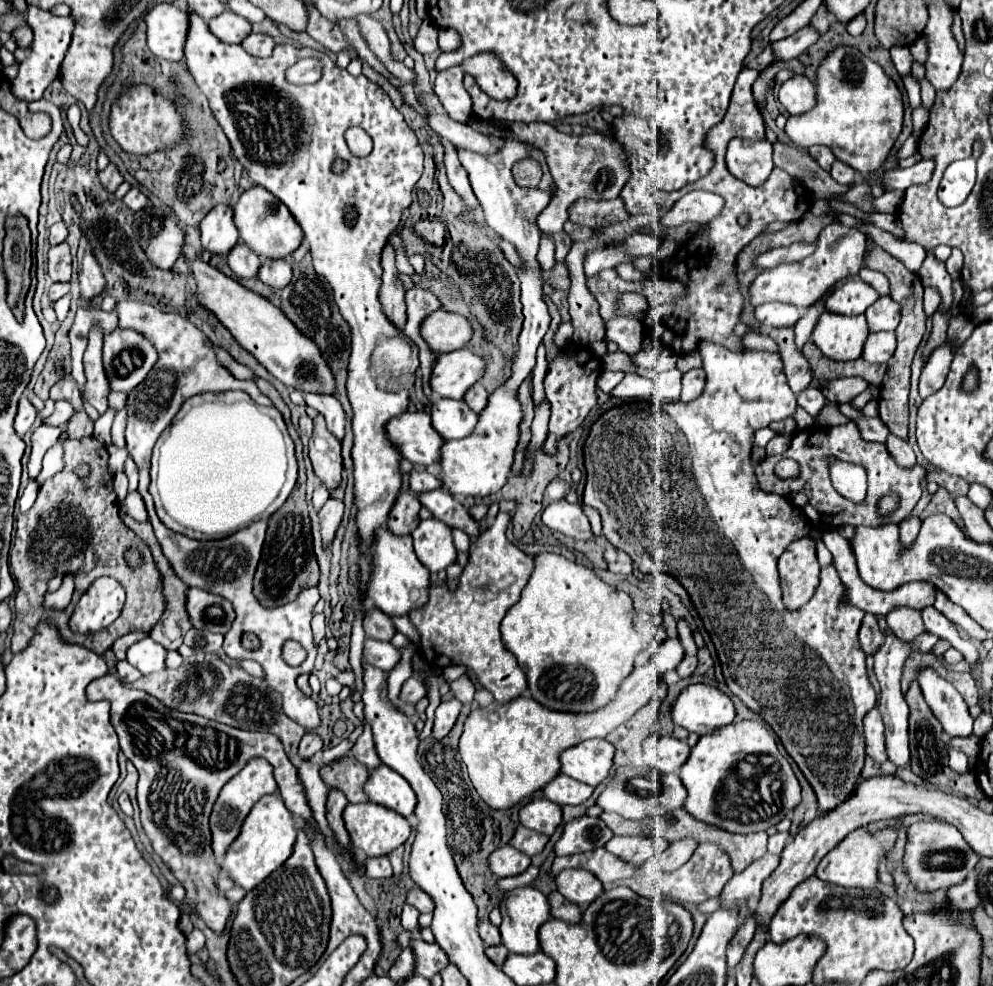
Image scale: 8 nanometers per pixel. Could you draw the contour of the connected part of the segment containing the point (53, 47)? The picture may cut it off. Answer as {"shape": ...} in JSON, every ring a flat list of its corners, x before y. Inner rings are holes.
{"shape":[[35,6,28,7,26,17,28,17,28,25,34,31,34,45,32,45,34,49,28,51,28,57,20,63,18,77,12,79,10,85,12,85,14,95,18,95,18,99,30,103,30,101,38,101,42,97,44,89,58,77,58,69,60,69,60,63,70,45,76,23,72,17,54,17,50,11,44,11]]}

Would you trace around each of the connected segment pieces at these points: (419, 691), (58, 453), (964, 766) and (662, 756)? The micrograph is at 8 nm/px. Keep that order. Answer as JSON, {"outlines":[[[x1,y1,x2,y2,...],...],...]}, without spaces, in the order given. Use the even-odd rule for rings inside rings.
{"outlines":[[[410,677,408,681,404,681,402,691,400,691,400,699,402,699,404,703,416,705,424,695,426,695,426,687,424,687,416,677]],[[62,433,62,437,60,437,60,441,58,441,58,445,56,447,52,447,48,453,46,453,46,457,44,457,44,465,42,465,42,471,40,471,40,475,38,475,38,479,34,479,38,485,42,485,48,477,52,477,54,473,58,473,62,467,64,467,63,463,63,442,66,439,66,433]],[[950,751,950,767,954,769,954,771,960,771,960,773,968,773,968,771,972,771,970,769,970,765,968,765,968,757,964,755,964,753,960,753,960,751]],[[650,735,644,741,644,751,646,751,646,765,662,771,662,773,674,773,676,769,682,767,682,763,690,755,690,747,686,741,680,741,672,735,666,737,656,737]]]}

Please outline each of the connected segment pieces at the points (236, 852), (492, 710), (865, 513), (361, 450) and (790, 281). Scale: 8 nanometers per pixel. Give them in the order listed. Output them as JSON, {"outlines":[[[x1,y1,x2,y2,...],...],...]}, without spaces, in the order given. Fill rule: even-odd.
{"outlines":[[[266,795,252,807,248,817,244,819,240,835,228,847,224,861,220,863,220,869,228,873,238,887,250,891,290,857,294,841,296,841,296,821,292,813,286,809,280,795]],[[636,665,634,671,622,681,618,693,608,703,608,707,592,711,590,715,546,711,546,709,540,707,538,701,534,701,532,697,524,697,524,695,504,703,504,707,498,707,494,703,488,709,474,709,468,715,468,719,464,721,464,733,462,733,460,743,458,743,462,761,468,767,468,775,470,775,470,781,472,781,474,789,494,809,510,809,510,807,514,807,520,799,532,795,536,789,542,789,550,779,554,779,558,775,558,771,560,771,558,755,564,749,574,747,574,745,578,745,582,741,586,741,586,739,606,737,618,725,626,723,642,705,646,705,650,701,650,697,658,689,660,681,662,679,658,679,658,671,654,671,654,667,650,667,650,665]],[[848,421,844,425,828,427,828,429,822,429,822,431,812,431,812,429,798,431,792,439,790,449,784,455,766,457,762,463,758,463,756,477,758,477,758,483,760,483,762,491,778,493,778,495,786,497,790,503,794,503,796,507,800,507,804,511,804,515,810,519,810,523,816,529,824,531,824,529,834,529,834,527,844,525,844,523,850,523,854,527,878,527,882,523,900,523,914,509,914,505,920,499,920,481,924,479,924,467,920,467,920,465,916,465,912,469,898,467,882,443,864,441,860,437,858,425,854,421],[826,455,834,455,840,461,850,461,850,463,858,463,858,465,866,467,866,473,868,473,866,503,852,503,836,492,830,477,828,477],[780,459,794,459,800,465,798,477,780,479,774,473,774,467],[888,493,898,493,900,503,888,517,882,519,880,513,878,513,878,501]],[[188,9,188,13,190,13,190,33,188,33,188,37,186,37,186,47,184,47,184,57,186,57,186,65,188,65,188,71,192,73,192,77,194,77,194,81,198,83,198,87,200,87,200,91,208,97,208,101,210,101,210,109,212,109,212,113,214,113,214,117,216,117,216,121,220,123,220,127,224,129,224,133,226,133,226,137,228,137,228,141,230,141,230,145,232,145,232,149,234,149,234,155,238,157,238,161,244,165,244,169,246,169,246,173,250,175,250,179,256,183,256,185,262,185,264,189,268,189,270,193,274,193,288,209,290,209,290,213,294,215,294,219,298,221,298,225,302,227,302,231,304,231,304,239,310,243,310,255,312,255,312,263,314,263,314,269,316,269,316,273,320,275,320,277,324,277,328,283,330,283,330,287,332,287,332,291,334,291,334,301,336,301,336,305,338,305,338,309,340,309,340,315,344,317,344,321,350,325,350,337,352,337,352,353,350,353,350,365,348,365,348,383,346,383,346,391,348,391,348,399,350,399,350,405,352,405,352,411,354,411,354,417,352,417,352,431,354,431,354,447,352,447,352,459,354,459,354,495,356,495,356,503,358,503,358,515,356,515,356,527,358,527,358,535,360,535,360,539,362,539,362,549,366,549,370,543,372,543,372,537,374,537,374,531,378,529,378,527,384,527,386,525,386,519,388,519,388,511,390,511,390,507,394,505,394,499,396,499,396,495,398,495,398,489,400,489,400,485,402,485,402,481,400,481,400,471,398,471,398,461,400,461,400,453,396,451,396,447,386,439,386,433,384,433,384,425,388,423,388,419,392,419,394,415,398,415,398,413,402,413,402,411,406,411,406,407,408,407,408,391,410,391,410,387,414,385,414,375,410,375,416,367,414,367,414,363,412,363,412,343,410,343,410,339,402,333,402,331,398,331,388,319,386,319,386,315,382,313,382,309,380,309,380,301,378,301,378,289,380,289,380,277,382,277,382,265,380,265,380,257,382,257,382,249,384,249,384,245,386,245,386,241,388,241,388,237,390,237,390,233,398,227,398,223,400,223,400,215,402,215,402,211,404,209,408,209,410,207,410,203,412,203,412,191,414,191,414,187,416,187,416,183,418,183,418,179,420,179,420,175,422,175,422,161,424,161,424,155,422,155,422,147,420,147,420,143,418,143,418,139,416,139,416,135,414,135,414,131,406,125,406,121,404,121,404,117,398,113,398,109,392,105,392,101,390,101,390,97,388,97,388,93,384,93,376,83,372,83,370,79,366,79,364,75,358,75,358,77,354,77,354,75,350,75,346,69,340,69,330,57,326,57,324,53,320,53,320,51,316,51,316,49,306,49,306,47,292,47,292,45,276,45,274,47,274,51,272,51,272,55,268,57,268,59,260,59,260,57,252,57,252,55,248,55,240,45,228,45,228,43,222,43,218,37,214,37,214,33,208,29,208,25,204,23,204,19,202,17,198,17,196,13,192,13,190,9],[306,57,314,57,314,59,320,59,322,61,322,77,320,77,320,81,318,83,314,83,314,85,288,85,286,83,286,77,284,77,284,71,290,67,290,65,294,65,294,63,298,63,300,59,306,59],[350,127,362,127,370,137,372,137,372,141,374,141,374,149,372,149,372,153,368,155,368,157,354,157,352,153,350,153,350,149,348,149,348,145,346,145,346,139,344,139,344,133,350,129],[334,159,344,159,344,161,348,161,348,171,346,171,346,175,344,175,344,181,342,179,338,179,332,171,330,171,330,165,332,165,332,161]],[[834,221,822,229,816,243,816,251,810,257,798,263,786,263,762,271,750,285,750,303,756,307,768,301,780,301,796,307,800,305,802,309,806,309,808,305,824,297,830,291,830,287,834,287,840,279,856,275,858,269,862,267,864,251,866,251,866,235,860,233,858,229,850,229]]]}

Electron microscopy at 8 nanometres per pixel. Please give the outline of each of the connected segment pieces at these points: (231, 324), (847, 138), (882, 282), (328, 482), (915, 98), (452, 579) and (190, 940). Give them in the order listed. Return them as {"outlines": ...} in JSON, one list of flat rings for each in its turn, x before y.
{"outlines":[[[200,259,192,261,190,269,198,287,198,305,216,315,220,323,230,331,230,335,238,341,238,345,242,345,242,349,254,355,258,363,268,369,270,375,274,375,290,389,334,393,334,377,326,361,322,359,318,347,314,345,314,341,300,335,300,331,292,325,290,319,286,319,286,315,278,307,268,303,268,299,244,289,240,283]],[[834,47,816,69,816,105,806,115,788,117,784,131,796,147,826,145,838,161,854,167,864,177,875,172,890,153,902,131,902,93,886,71,860,49]],[[862,267,858,275,860,275,866,283,870,283,880,296,890,295,890,283,888,283,888,279,886,279,882,273]],[[318,415,314,419,314,433,310,437,308,455,312,461,312,469,316,479,334,491,342,483,342,455,340,455,340,441,326,429,324,417]],[[912,75,904,77,904,85,906,85,906,91,908,91,908,99,910,99,910,107,916,109,922,105,920,101,920,85,912,79]],[[454,562,446,568,448,586,450,589,456,589,456,587,458,587,458,578,461,575,462,571,463,568,457,562]],[[194,929,188,937,186,937,186,951,188,951,188,955,194,955,198,949,202,949,204,947,204,935,202,935,202,931,198,931,198,929]]]}

